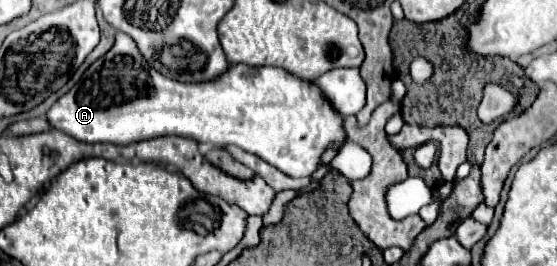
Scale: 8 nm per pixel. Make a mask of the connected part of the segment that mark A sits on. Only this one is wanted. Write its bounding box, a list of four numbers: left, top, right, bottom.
[48,31,344,177]

